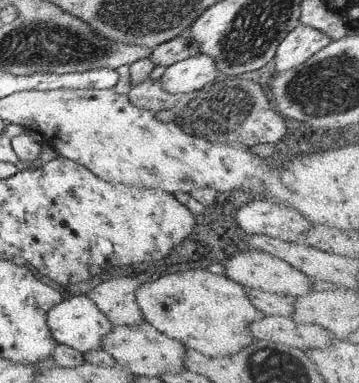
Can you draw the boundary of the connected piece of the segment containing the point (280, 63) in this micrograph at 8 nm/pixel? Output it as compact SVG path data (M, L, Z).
M300 24L288 36L280 42L280 46L274 54L274 64L278 72L285 72L306 62L310 56L314 56L318 50L330 44L331 39L310 26Z

